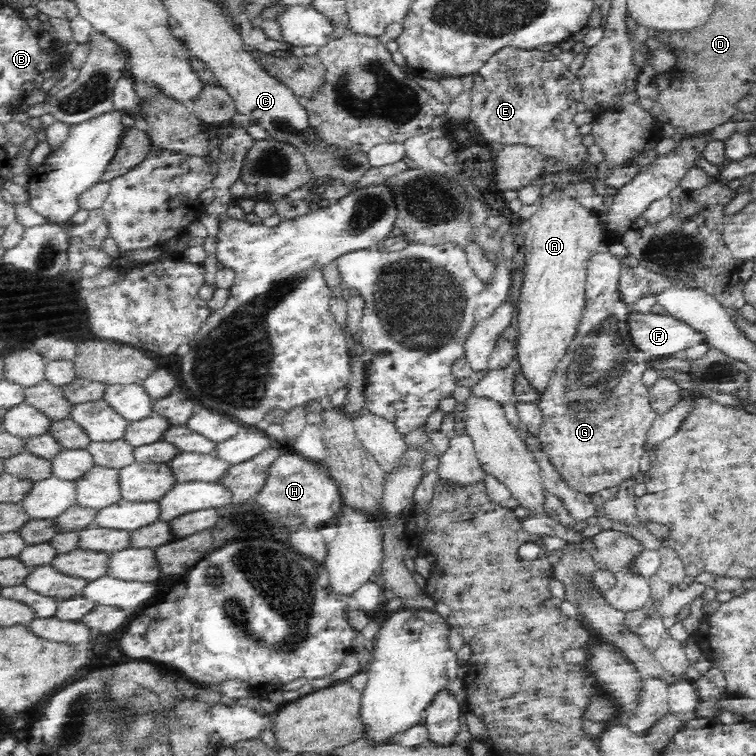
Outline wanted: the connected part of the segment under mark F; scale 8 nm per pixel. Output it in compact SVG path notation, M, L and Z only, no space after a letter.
M632 311L629 314L630 333L633 344L648 358L666 358L682 352L686 348L708 343L707 335L699 332L698 329L686 324L686 322L672 316L660 316L654 313L640 313Z

